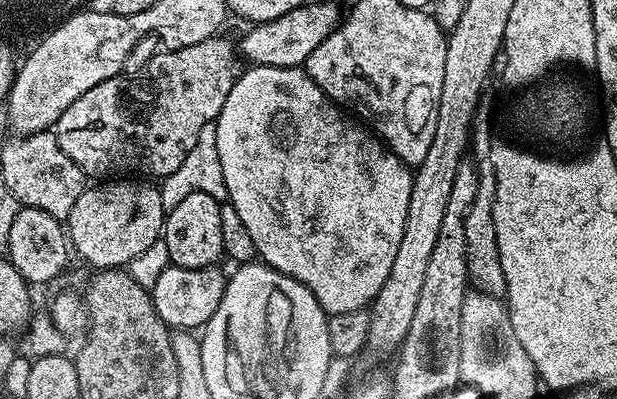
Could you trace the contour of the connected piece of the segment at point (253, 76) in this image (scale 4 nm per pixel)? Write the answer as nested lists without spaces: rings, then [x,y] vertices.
[[[252,66],[245,69],[230,88],[230,96],[226,96],[226,104],[222,104],[222,112],[215,123],[218,160],[222,160],[222,180],[226,180],[227,201],[234,212],[238,212],[242,224],[254,239],[259,261],[306,284],[327,315],[365,309],[378,296],[382,284],[386,284],[386,276],[390,276],[390,267],[394,265],[394,255],[398,252],[398,243],[402,241],[402,228],[406,228],[406,208],[410,208],[413,171],[375,133],[369,132],[328,98],[326,92],[322,92],[322,88],[318,88],[318,84],[314,84],[311,76],[299,66]]]

